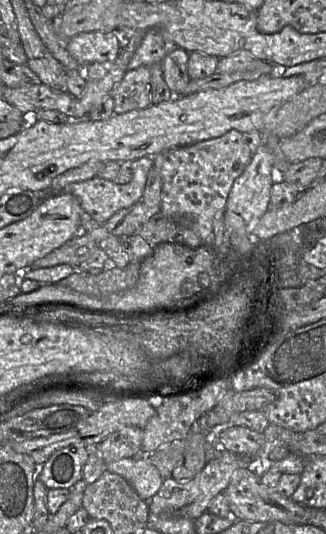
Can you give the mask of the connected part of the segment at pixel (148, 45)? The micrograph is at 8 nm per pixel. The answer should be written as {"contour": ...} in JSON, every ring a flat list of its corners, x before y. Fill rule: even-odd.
{"contour":[[161,29,148,30,143,40,128,64,128,70,140,66,151,67,160,63,176,48,176,44,164,38]]}

